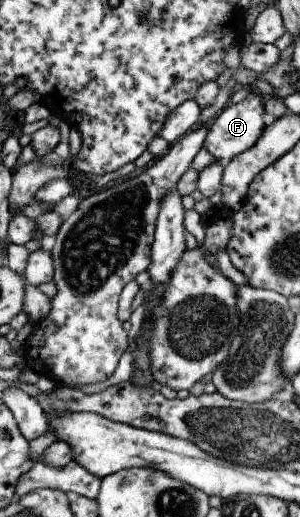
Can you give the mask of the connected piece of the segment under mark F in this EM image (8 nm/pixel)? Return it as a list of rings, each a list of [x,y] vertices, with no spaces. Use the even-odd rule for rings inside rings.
[[[249,88],[246,98],[238,104],[227,103],[220,113],[213,117],[206,125],[206,135],[202,147],[214,156],[216,161],[226,165],[235,155],[249,148],[261,134],[265,126],[262,121],[262,95],[253,88]]]

